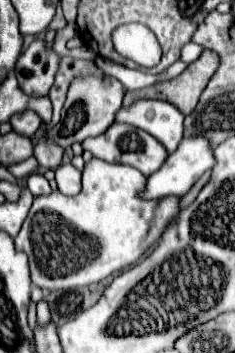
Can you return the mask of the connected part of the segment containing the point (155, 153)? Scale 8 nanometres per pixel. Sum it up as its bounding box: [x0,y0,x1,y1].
[82,122,168,176]

